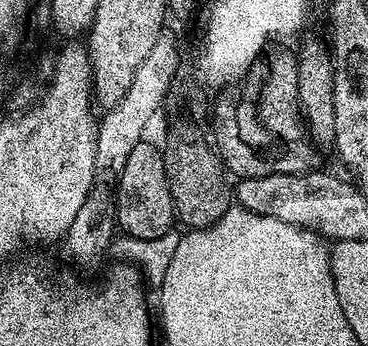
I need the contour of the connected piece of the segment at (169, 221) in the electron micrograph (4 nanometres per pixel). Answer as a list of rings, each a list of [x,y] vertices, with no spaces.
[[[150,141],[138,143],[132,153],[128,154],[123,171],[116,176],[114,187],[114,217],[117,226],[127,236],[136,239],[158,238],[175,226],[176,216],[167,168],[167,160],[162,160],[161,153]]]

